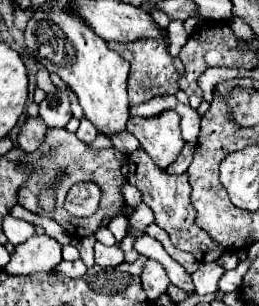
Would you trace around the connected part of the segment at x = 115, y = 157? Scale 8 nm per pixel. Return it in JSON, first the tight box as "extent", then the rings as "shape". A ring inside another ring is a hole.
{"extent":[19,129,129,239],"shape":[[[49,129],[43,147],[33,153],[33,163],[37,163],[39,171],[35,171],[29,177],[29,183],[25,185],[25,189],[21,187],[19,203],[25,209],[29,209],[31,213],[37,213],[37,215],[43,215],[43,217],[49,217],[49,219],[57,221],[63,229],[67,229],[67,233],[73,239],[89,237],[91,233],[95,233],[99,229],[99,225],[105,219],[115,219],[115,217],[123,215],[125,197],[121,193],[121,187],[127,183],[127,177],[129,177],[129,159],[127,159],[125,153],[121,153],[117,149],[93,149],[87,143],[79,141],[77,135],[69,133],[67,129]],[[57,175],[59,175],[59,183],[55,187],[55,209],[45,211],[45,209],[39,207],[39,195],[41,195],[43,187],[51,187],[55,183]],[[75,181],[95,181],[103,191],[101,205],[99,205],[97,213],[91,215],[91,219],[77,219],[77,217],[71,217],[69,213],[63,211],[63,191],[69,189],[69,185],[75,183]]]}

